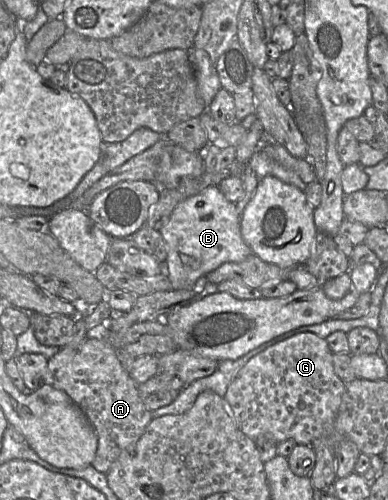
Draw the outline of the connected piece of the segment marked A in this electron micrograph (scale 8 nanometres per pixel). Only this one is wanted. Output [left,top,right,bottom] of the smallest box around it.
[45,335,153,474]

